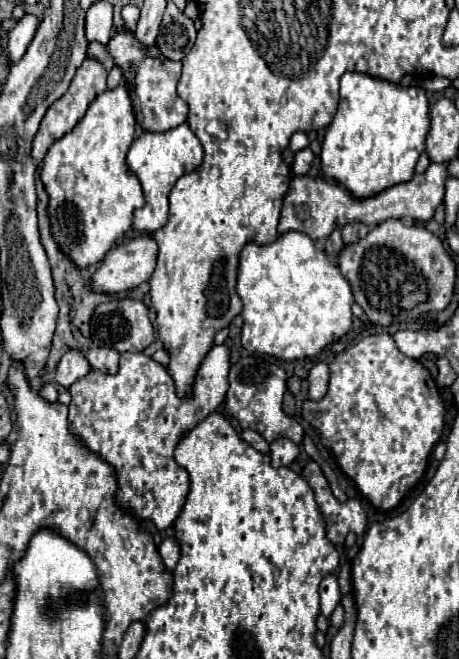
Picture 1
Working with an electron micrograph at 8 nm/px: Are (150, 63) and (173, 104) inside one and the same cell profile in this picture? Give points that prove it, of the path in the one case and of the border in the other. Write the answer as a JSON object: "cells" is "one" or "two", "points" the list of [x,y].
{"cells":"one","points":[[151,74],[166,80]]}

